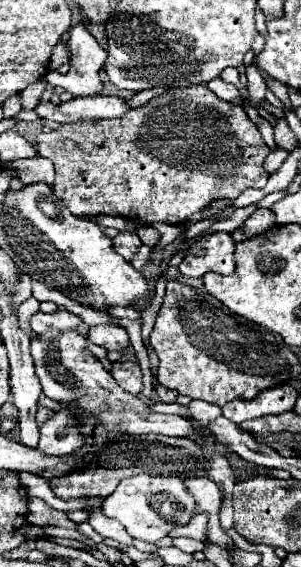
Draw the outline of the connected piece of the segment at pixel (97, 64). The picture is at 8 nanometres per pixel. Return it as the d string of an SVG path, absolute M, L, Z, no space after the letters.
M80 21L70 29L70 71L62 75L53 70L45 76L50 84L70 91L74 97L98 95L102 91L100 69L106 61L106 51L88 33L86 25Z

